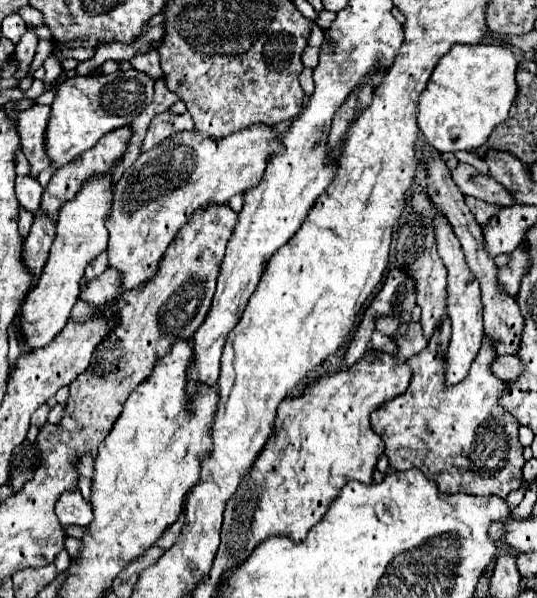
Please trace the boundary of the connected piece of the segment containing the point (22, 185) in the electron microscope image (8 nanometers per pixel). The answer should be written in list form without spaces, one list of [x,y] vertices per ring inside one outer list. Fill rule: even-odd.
[[[16,177],[16,197],[20,201],[20,205],[30,211],[36,213],[40,207],[40,197],[42,197],[42,187],[40,183],[36,183],[36,179],[32,177]]]

